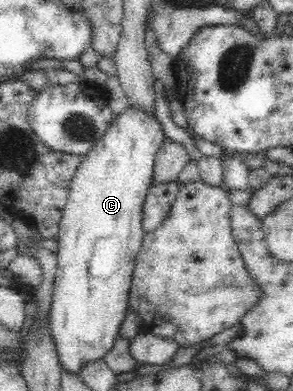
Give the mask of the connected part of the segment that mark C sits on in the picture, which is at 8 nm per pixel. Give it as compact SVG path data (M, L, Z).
M132 108L112 118L104 135L96 140L72 178L66 206L59 224L58 270L53 281L49 322L62 369L77 374L88 362L104 357L119 336L128 310L135 262L145 235L143 206L152 185L156 155L166 136L154 112Z

